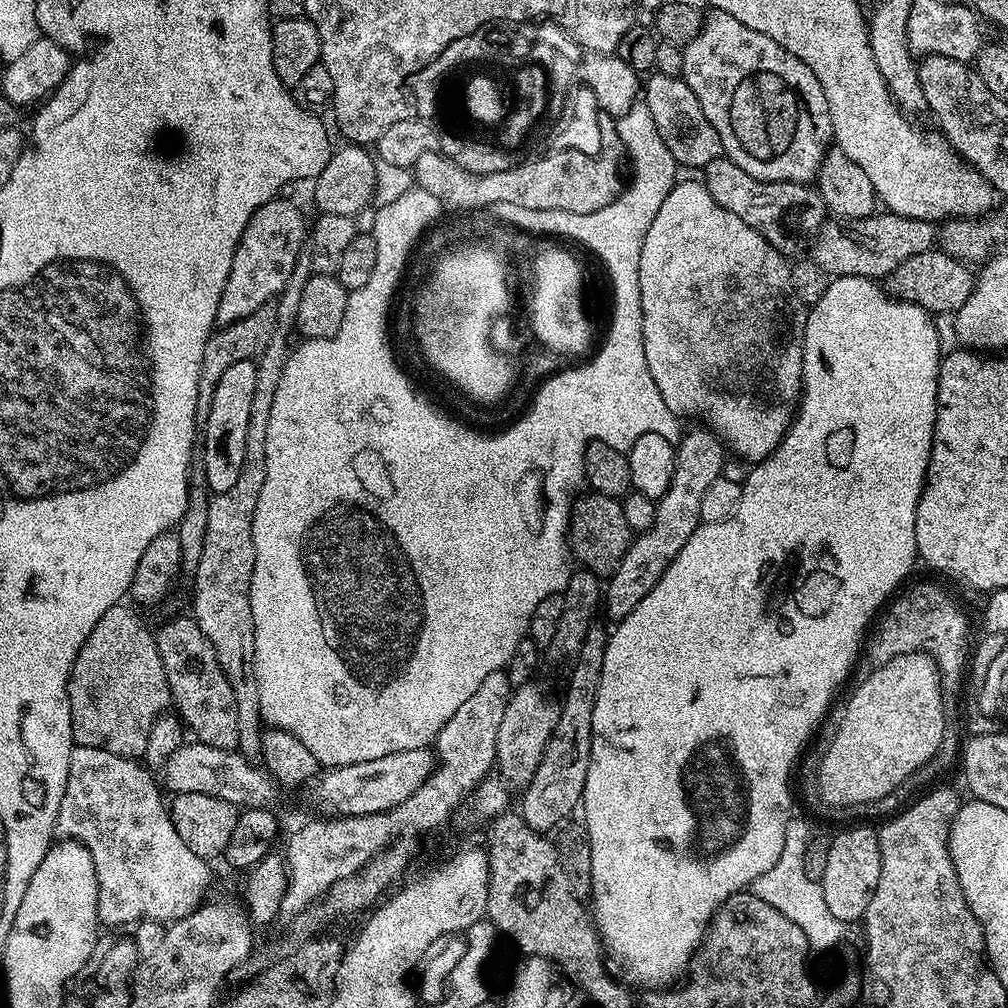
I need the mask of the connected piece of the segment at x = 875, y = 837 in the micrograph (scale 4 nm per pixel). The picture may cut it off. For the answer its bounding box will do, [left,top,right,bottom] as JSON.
[820,826,882,926]

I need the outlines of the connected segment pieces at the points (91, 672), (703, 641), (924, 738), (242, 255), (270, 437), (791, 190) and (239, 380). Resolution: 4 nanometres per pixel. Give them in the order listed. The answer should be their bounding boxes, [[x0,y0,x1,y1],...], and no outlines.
[[68,602,172,758],[582,276,942,990],[816,652,946,810],[216,199,306,325],[250,186,682,768],[702,154,829,258],[202,360,258,493]]

